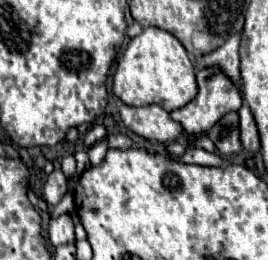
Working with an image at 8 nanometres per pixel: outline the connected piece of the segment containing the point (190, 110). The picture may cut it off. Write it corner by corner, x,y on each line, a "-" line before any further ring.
204,68
202,72
196,72
196,80
198,80
198,96
192,102
188,102
184,108
170,112
170,118
176,120
182,126
182,130
186,130
186,134
190,134
190,136
206,134
224,114
240,110
240,106
242,106
240,90
236,86
232,86
232,82
228,82
228,78
224,78
224,74
220,74
220,70

